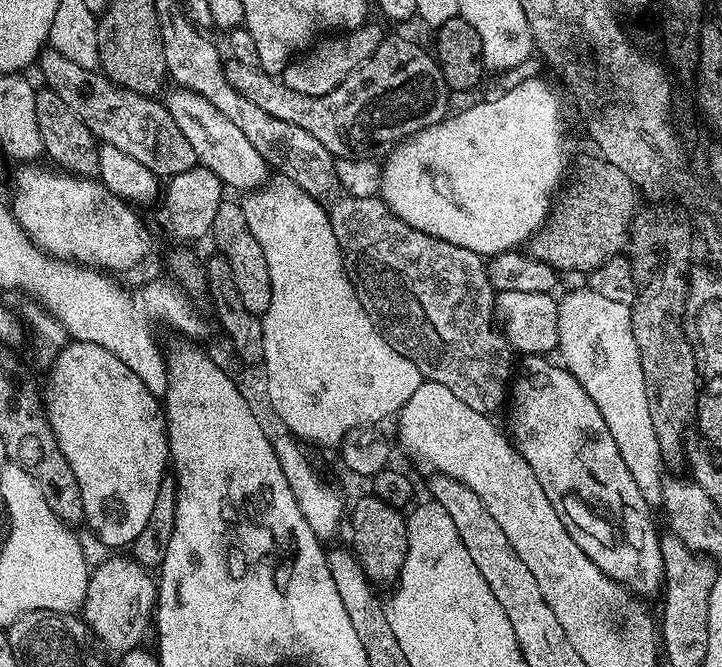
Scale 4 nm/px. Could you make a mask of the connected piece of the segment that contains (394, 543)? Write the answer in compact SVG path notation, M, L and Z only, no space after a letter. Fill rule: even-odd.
M365 494L356 505L351 505L352 545L351 551L360 561L360 568L373 585L395 585L408 553L408 521L405 513L394 506L386 506L382 498Z

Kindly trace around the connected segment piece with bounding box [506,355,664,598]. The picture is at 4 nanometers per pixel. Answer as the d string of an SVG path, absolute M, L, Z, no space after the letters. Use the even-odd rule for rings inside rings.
M547 355L524 356L522 360L524 365L521 368L519 365L518 371L511 381L510 408L512 404L512 413L508 416L508 424L506 423L510 439L522 454L522 458L526 458L530 470L534 470L534 478L538 478L538 483L546 493L546 498L550 498L550 506L554 506L554 510L558 510L558 518L562 518L562 526L566 526L570 538L574 538L574 542L578 542L582 554L586 554L586 558L590 558L590 562L594 562L594 566L598 566L598 570L602 570L612 580L617 580L629 592L641 598L649 598L648 596L654 595L655 592L657 595L664 583L664 563L660 549L661 533L656 532L656 524L651 520L653 509L646 502L646 498L642 498L642 490L638 490L638 485L635 484L633 476L630 475L626 462L622 462L622 454L618 454L614 434L610 434L610 426L606 426L606 418L602 418L602 410L598 410L598 406L594 406L594 398L590 398L590 394L586 394L586 390L582 390L578 378L574 378L567 367L559 368L558 365L551 364L548 360L551 359Z

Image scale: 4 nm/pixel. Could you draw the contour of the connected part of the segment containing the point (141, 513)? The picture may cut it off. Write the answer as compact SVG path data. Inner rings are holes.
M72 340L64 345L59 352L55 353L52 369L48 372L48 385L43 385L42 399L44 401L44 410L48 413L48 421L54 430L54 438L66 454L66 462L70 462L70 470L74 470L74 478L78 478L78 490L82 490L82 506L84 507L84 524L92 527L92 532L105 544L108 550L127 549L142 534L146 527L146 522L150 522L150 510L154 510L154 498L158 498L160 483L166 478L166 469L170 464L168 455L168 430L164 422L164 409L157 393L150 391L146 382L126 366L122 356L115 356L110 350L106 350L101 344L94 342L82 342L81 340Z

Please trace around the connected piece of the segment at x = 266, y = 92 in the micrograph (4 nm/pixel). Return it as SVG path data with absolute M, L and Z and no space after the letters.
M389 35L365 64L359 64L330 94L311 96L290 90L283 79L257 70L234 58L223 61L230 86L259 109L314 134L333 158L353 162L387 157L397 144L411 140L422 130L449 115L450 89L435 55L404 36Z

